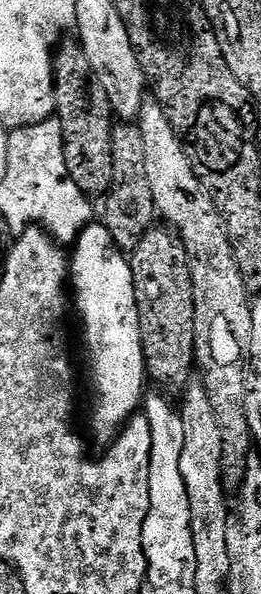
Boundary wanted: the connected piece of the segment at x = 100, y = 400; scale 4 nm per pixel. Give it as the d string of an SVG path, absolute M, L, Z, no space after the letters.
M95 220L84 227L73 243L69 254L69 290L73 295L74 313L76 310L83 321L83 342L87 345L87 362L95 385L91 426L103 444L107 444L140 409L145 397L143 378L145 382L148 372L143 359L131 263L102 221Z

